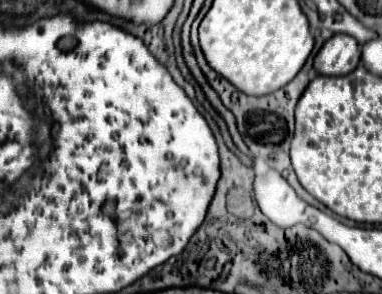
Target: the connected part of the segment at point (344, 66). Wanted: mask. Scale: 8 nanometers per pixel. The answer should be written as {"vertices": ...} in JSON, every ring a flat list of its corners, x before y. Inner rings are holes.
{"vertices":[[335,34,315,56,315,70,323,76,343,76,357,68,361,60,359,44,353,36]]}

